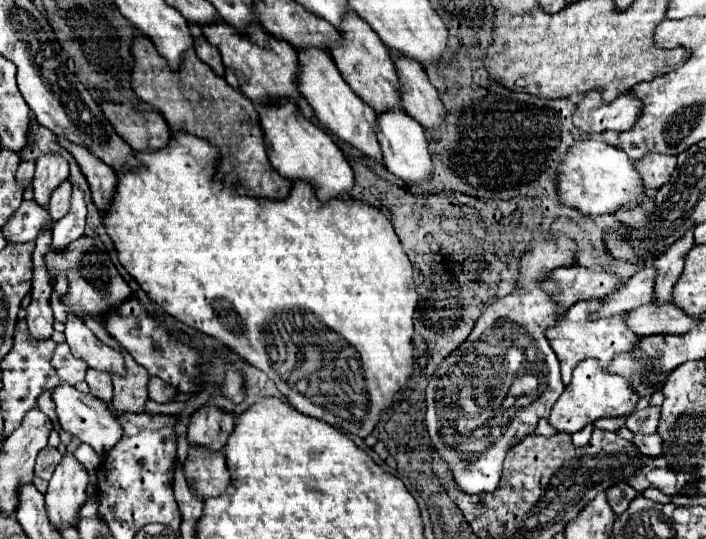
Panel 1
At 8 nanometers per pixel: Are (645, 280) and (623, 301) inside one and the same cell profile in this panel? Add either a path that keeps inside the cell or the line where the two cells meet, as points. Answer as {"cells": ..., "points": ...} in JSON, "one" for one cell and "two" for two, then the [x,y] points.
{"cells":"one","points":[[636,291]]}

